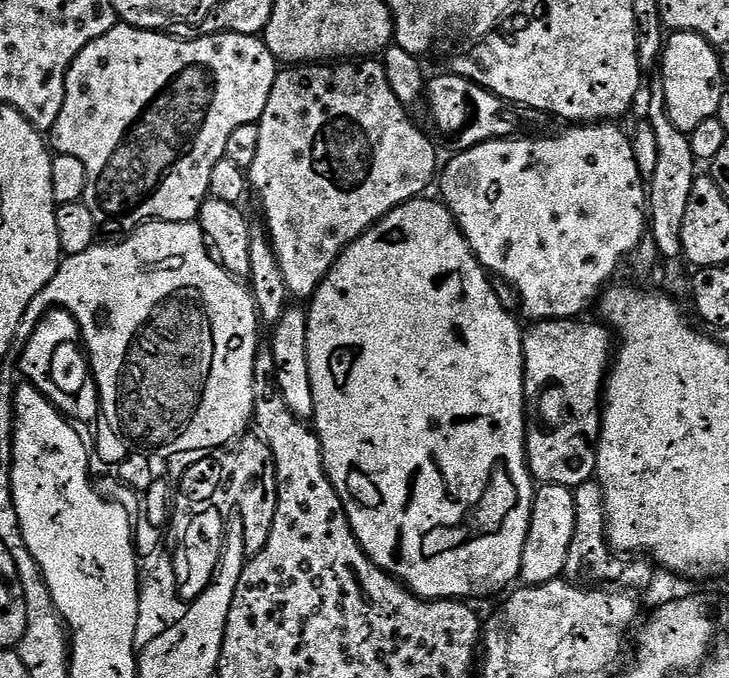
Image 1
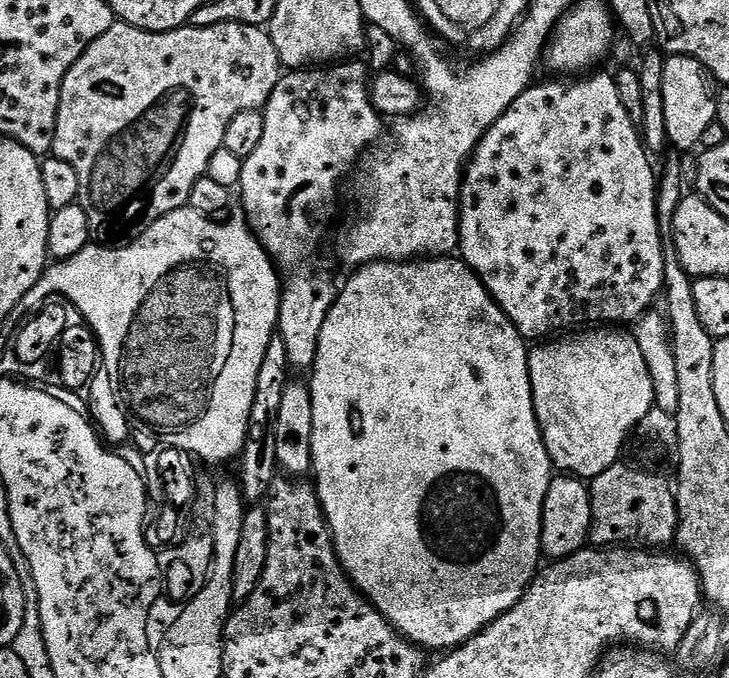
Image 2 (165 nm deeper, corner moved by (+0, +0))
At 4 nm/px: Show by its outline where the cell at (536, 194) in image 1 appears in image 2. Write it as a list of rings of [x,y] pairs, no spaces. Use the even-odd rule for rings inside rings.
[[[597,71],[579,78],[556,78],[553,84],[533,83],[482,137],[462,173],[460,186],[459,255],[476,273],[492,295],[496,305],[508,315],[508,321],[525,338],[548,338],[577,326],[628,326],[640,319],[653,307],[664,290],[665,237],[660,231],[660,218],[656,214],[657,173],[652,173],[650,153],[644,146],[641,133],[619,98],[615,75]]]

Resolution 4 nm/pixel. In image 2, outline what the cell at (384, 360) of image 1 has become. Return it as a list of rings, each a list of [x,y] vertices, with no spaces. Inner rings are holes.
[[[455,255],[438,256],[435,258],[417,258],[415,260],[375,260],[372,264],[366,264],[355,269],[356,272],[344,284],[344,289],[339,289],[334,306],[322,322],[322,334],[318,338],[318,354],[316,361],[312,363],[310,369],[310,387],[312,389],[312,409],[314,410],[314,434],[312,435],[312,472],[314,479],[314,491],[316,497],[320,499],[320,509],[324,511],[324,517],[328,520],[328,528],[332,531],[332,541],[336,547],[336,556],[340,560],[340,565],[348,574],[348,579],[356,585],[356,588],[364,597],[383,614],[392,627],[400,633],[406,640],[421,649],[444,648],[440,650],[451,650],[466,643],[472,636],[477,636],[481,630],[490,622],[494,622],[506,610],[510,610],[520,601],[522,594],[528,588],[528,583],[535,578],[538,569],[542,564],[542,553],[540,543],[542,542],[542,510],[546,502],[546,490],[550,486],[554,469],[552,459],[544,445],[544,439],[540,433],[540,423],[534,410],[534,398],[532,397],[532,387],[530,386],[530,374],[528,373],[528,353],[530,351],[525,337],[520,335],[513,324],[508,321],[508,315],[497,305],[492,295],[488,293],[484,283],[477,278],[476,273],[464,263],[463,259]]]

